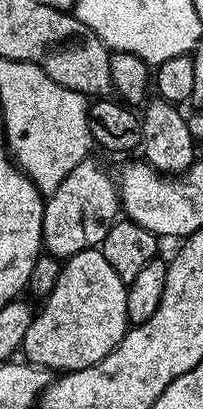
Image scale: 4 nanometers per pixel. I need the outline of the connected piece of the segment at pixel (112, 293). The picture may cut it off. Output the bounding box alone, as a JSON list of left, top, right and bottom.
[20,250,128,373]

